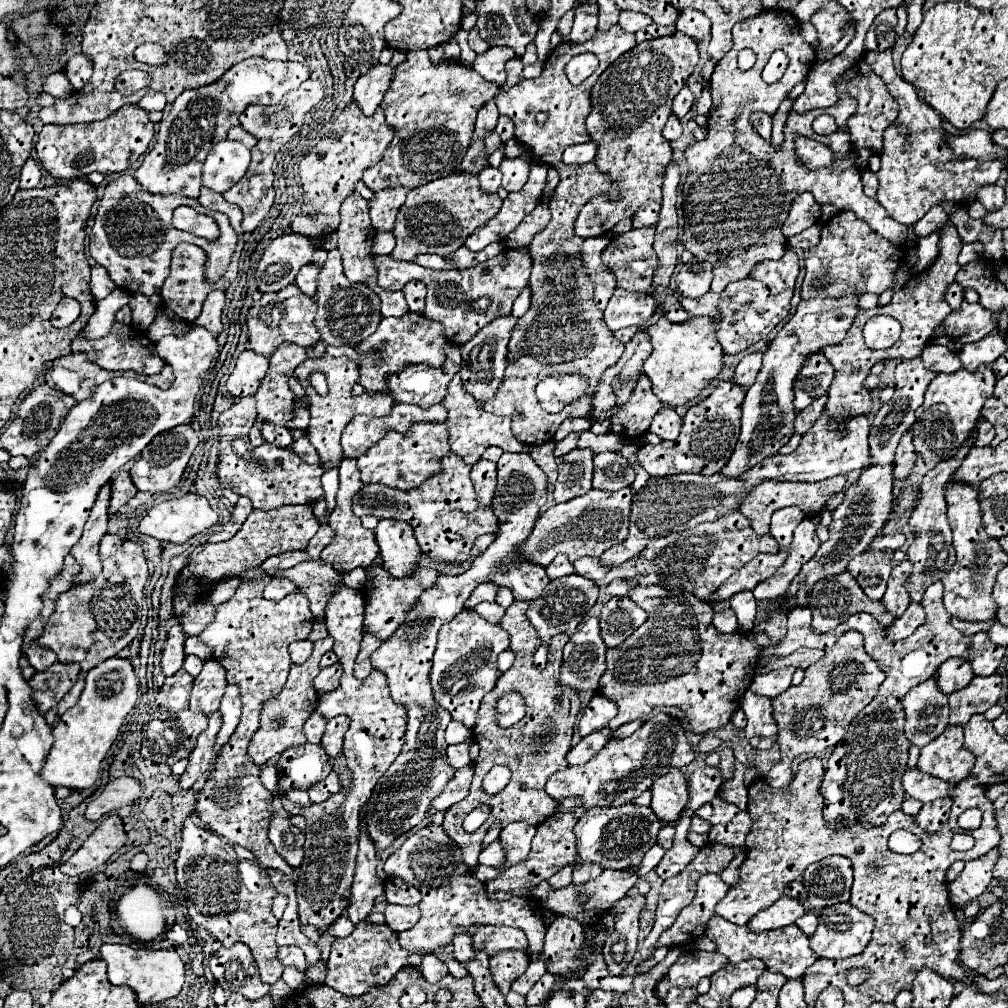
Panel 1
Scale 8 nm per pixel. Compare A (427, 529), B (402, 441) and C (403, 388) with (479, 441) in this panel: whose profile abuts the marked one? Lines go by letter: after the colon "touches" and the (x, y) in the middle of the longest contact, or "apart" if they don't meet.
A: touches (460, 458)
B: touches (448, 436)
C: touches (447, 387)

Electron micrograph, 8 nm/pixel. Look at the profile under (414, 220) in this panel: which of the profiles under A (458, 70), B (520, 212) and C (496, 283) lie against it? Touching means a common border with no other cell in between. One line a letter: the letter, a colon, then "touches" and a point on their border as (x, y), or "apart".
A: touches (433, 179)
B: touches (485, 223)
C: touches (399, 260)

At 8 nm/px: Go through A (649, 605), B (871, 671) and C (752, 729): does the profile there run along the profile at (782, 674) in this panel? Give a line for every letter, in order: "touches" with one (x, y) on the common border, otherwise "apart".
A: touches (751, 681)
B: touches (781, 693)
C: touches (758, 694)

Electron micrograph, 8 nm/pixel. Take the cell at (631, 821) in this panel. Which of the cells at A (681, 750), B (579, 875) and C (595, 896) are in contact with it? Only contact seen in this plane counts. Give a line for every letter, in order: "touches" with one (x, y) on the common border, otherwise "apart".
A: touches (606, 806)
B: touches (589, 862)
C: touches (619, 869)

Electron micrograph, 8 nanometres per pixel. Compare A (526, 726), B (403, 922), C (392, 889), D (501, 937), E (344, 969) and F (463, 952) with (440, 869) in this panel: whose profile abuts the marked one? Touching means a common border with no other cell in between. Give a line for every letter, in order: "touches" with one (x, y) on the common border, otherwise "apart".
A: touches (458, 847)
B: touches (415, 923)
C: touches (411, 884)
D: touches (508, 925)
E: touches (400, 944)
F: touches (455, 932)

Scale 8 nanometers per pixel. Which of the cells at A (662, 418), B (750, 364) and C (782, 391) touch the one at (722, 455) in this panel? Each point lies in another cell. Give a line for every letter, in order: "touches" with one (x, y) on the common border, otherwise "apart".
A: touches (678, 434)
B: touches (738, 384)
C: touches (739, 431)

